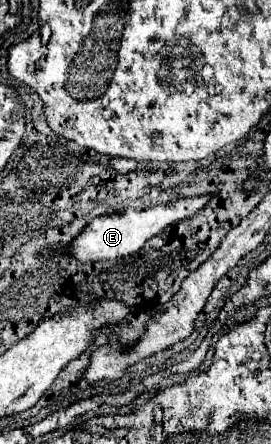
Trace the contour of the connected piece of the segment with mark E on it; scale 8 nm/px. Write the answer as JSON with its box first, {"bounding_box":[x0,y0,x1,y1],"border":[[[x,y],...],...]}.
{"bounding_box":[69,194,211,262],"border":[[[211,194],[207,196],[195,196],[195,198],[177,198],[173,202],[165,204],[155,204],[145,210],[123,210],[119,214],[109,214],[109,216],[99,216],[95,218],[73,242],[69,248],[69,256],[73,256],[79,262],[95,262],[95,260],[117,260],[117,258],[127,258],[133,256],[135,252],[141,250],[141,246],[151,240],[153,236],[161,234],[167,226],[181,222],[199,210],[207,206],[211,200]]]}

